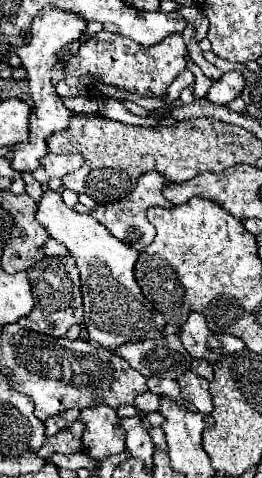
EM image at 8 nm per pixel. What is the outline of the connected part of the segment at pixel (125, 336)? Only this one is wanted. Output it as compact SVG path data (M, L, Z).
M44 190L38 202L36 220L48 230L48 234L62 242L80 272L82 298L84 298L84 324L90 332L90 340L102 344L104 348L120 346L124 342L136 342L144 338L162 338L162 328L166 324L164 316L156 312L140 292L134 278L134 264L138 252L114 238L92 214L78 214L62 202L62 196L54 190Z

